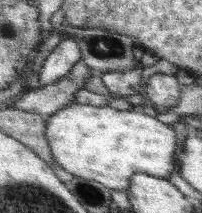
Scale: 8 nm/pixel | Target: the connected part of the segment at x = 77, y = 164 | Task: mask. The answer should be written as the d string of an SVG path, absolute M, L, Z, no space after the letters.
M70 103L47 119L47 129L44 134L51 144L53 157L57 166L72 175L79 175L83 179L95 179L101 185L115 190L127 190L132 185L135 173L145 173L157 178L169 179L169 173L175 169L175 149L177 139L171 125L157 121L155 117L137 113L136 109L121 111L107 106L93 106L90 104Z

